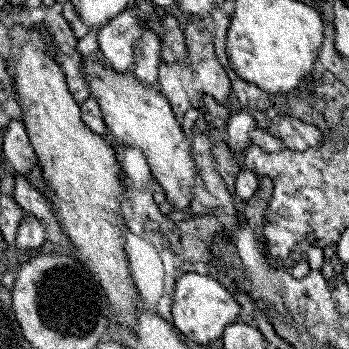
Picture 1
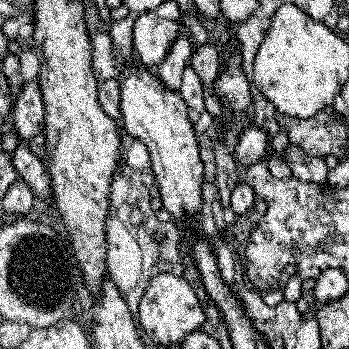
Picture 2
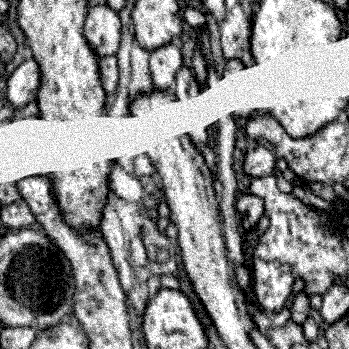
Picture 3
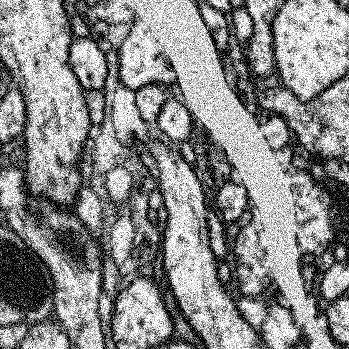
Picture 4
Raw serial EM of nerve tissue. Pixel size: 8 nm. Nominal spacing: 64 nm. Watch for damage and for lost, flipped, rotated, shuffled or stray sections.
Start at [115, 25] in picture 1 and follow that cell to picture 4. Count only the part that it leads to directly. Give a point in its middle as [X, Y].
[145, 60]

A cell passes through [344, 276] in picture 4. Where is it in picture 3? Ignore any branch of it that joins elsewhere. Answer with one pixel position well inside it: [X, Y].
[338, 302]

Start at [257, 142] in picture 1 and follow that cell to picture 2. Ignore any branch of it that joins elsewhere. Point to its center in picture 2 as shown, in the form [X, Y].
[277, 167]

